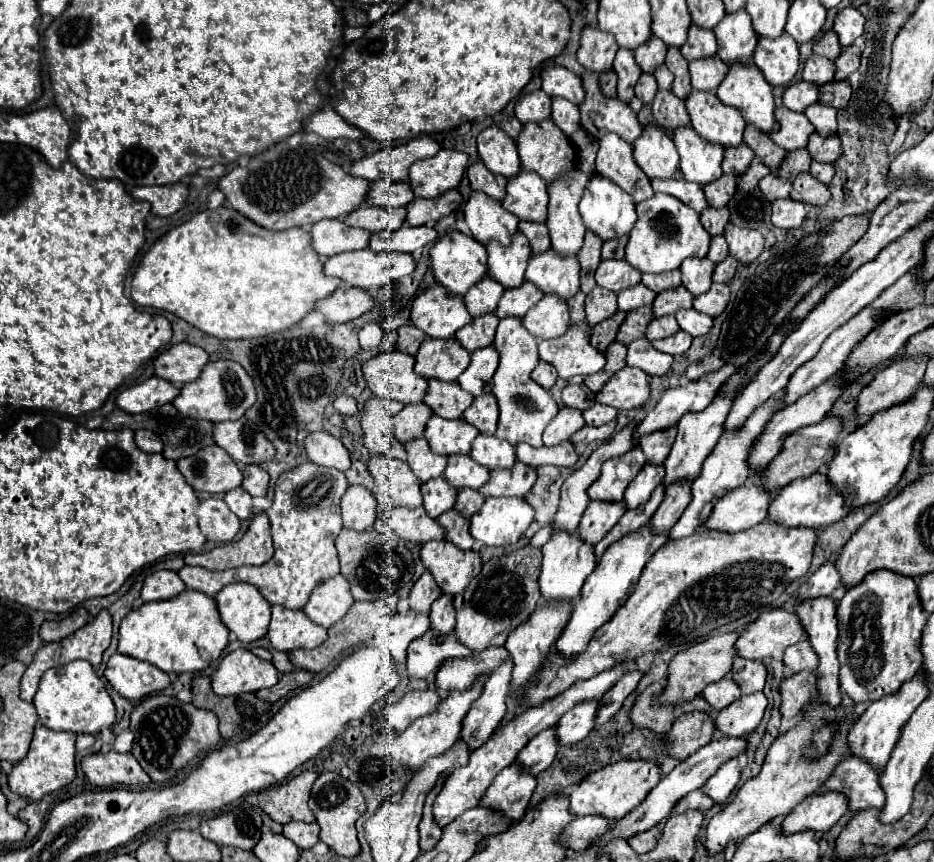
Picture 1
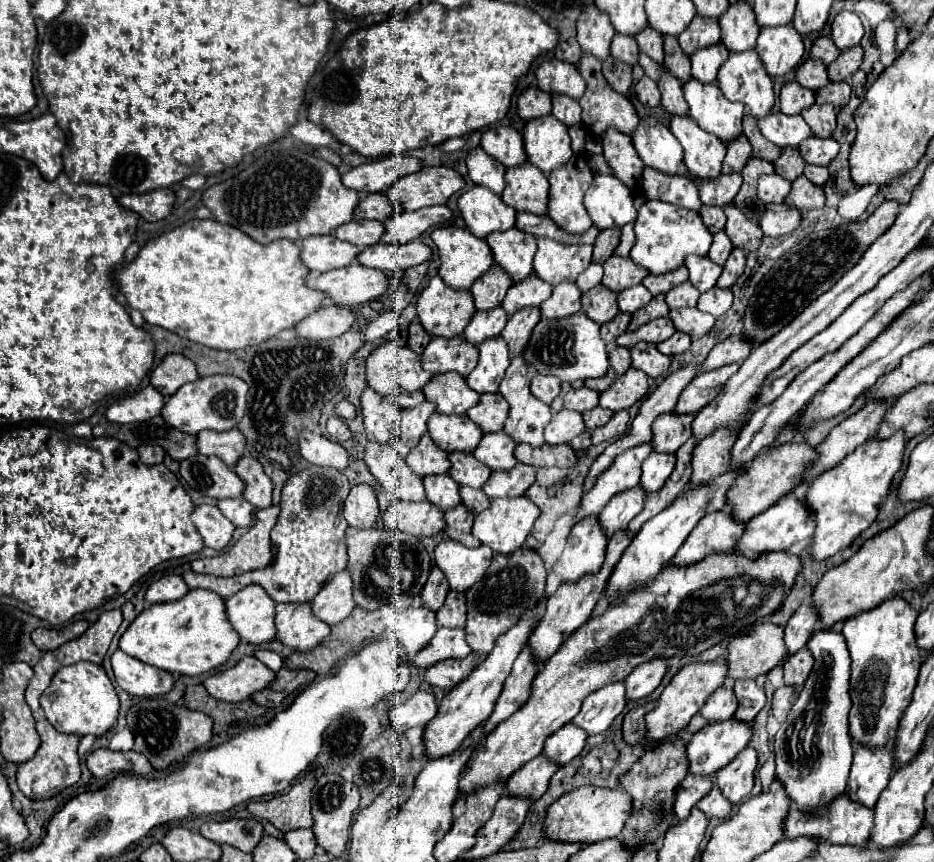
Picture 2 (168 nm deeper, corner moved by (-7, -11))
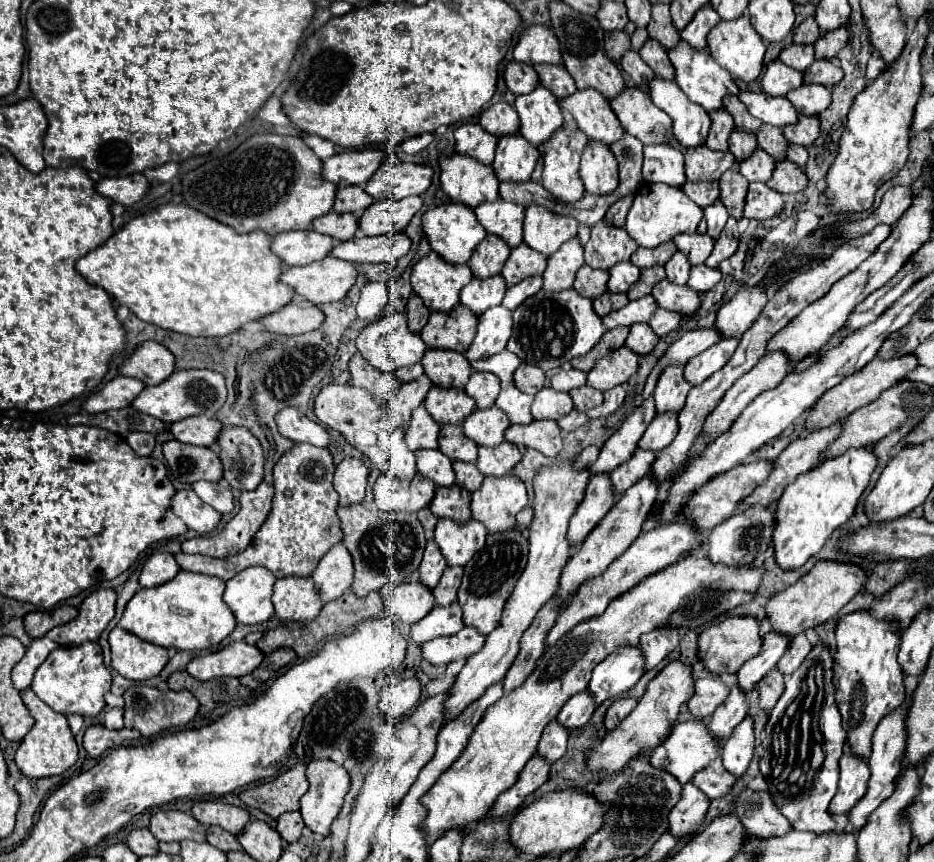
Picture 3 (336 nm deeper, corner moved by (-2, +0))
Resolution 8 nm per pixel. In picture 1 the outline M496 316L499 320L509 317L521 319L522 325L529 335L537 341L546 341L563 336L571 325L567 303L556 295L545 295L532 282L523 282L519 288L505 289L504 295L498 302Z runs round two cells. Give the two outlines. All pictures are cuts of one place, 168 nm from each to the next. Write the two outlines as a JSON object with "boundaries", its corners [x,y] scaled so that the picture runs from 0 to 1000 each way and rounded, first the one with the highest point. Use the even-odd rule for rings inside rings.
{"boundaries":[[[[560,327],[556,334],[541,335],[540,342],[533,350],[531,367],[534,371],[541,371],[545,368],[561,370],[569,357],[578,352],[584,341],[575,334],[570,327]]],[[[582,342],[558,372],[566,389],[575,396],[603,390],[611,377],[607,352],[595,342]]]]}

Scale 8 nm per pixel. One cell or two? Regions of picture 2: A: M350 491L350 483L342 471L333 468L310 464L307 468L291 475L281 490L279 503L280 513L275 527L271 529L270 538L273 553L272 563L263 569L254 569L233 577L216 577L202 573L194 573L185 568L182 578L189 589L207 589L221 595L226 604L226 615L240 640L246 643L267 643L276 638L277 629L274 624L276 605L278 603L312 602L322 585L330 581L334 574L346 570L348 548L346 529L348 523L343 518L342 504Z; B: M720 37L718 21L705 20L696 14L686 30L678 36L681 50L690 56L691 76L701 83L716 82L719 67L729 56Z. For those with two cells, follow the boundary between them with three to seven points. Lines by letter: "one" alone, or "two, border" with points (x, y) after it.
A: two, border (225, 600), (240, 588), (256, 583), (277, 603)
B: two, border (719, 39), (714, 45), (704, 46), (689, 55)

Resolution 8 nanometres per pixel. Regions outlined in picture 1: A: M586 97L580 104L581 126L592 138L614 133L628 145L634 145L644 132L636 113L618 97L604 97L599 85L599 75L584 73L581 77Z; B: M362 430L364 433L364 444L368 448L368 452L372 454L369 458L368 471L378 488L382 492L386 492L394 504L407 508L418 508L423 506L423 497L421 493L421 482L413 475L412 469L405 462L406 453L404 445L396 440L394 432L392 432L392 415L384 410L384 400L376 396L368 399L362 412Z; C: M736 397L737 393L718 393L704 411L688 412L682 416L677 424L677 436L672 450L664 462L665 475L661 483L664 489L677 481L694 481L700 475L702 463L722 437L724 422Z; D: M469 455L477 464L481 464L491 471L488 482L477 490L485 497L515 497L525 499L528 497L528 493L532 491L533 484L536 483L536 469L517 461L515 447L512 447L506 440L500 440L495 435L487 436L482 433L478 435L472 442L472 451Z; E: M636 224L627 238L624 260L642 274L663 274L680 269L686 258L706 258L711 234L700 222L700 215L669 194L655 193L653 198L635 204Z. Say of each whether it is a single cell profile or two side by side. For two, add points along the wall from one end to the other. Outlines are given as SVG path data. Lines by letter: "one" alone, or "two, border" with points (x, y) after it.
A: one
B: two, border (372, 456), (376, 454), (391, 455), (404, 461)
C: one
D: two, border (516, 460), (509, 468), (497, 467), (490, 470)
E: one

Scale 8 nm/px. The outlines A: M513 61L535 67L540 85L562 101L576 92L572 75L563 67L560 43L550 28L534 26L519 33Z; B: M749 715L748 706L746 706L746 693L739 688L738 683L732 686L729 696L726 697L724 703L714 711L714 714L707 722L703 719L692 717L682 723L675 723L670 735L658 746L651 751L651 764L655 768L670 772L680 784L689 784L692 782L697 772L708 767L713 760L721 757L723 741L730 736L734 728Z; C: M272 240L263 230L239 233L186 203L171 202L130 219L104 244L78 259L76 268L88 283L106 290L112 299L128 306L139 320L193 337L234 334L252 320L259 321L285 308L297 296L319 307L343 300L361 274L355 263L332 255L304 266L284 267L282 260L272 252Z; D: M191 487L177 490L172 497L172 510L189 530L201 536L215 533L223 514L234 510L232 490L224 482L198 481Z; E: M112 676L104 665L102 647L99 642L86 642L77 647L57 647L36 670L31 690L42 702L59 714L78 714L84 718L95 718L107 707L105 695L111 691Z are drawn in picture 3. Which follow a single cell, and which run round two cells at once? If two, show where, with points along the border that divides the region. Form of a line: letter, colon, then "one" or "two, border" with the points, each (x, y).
A: two, border (534, 66), (540, 63), (562, 66)
B: two, border (706, 722), (707, 727), (722, 741)
C: two, border (284, 267), (280, 274), (280, 279), (291, 286), (297, 295)
D: two, border (192, 488), (201, 499), (222, 514)
E: one

